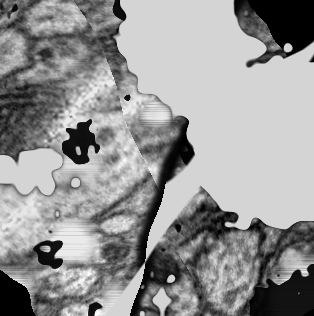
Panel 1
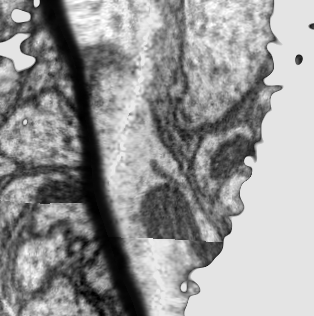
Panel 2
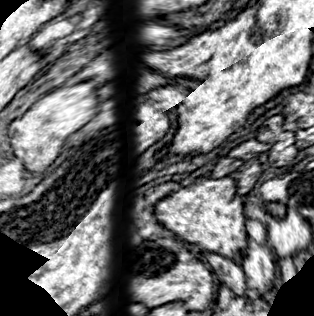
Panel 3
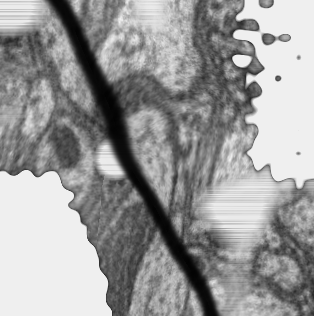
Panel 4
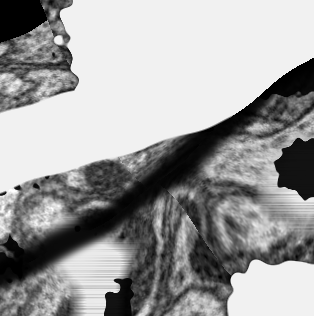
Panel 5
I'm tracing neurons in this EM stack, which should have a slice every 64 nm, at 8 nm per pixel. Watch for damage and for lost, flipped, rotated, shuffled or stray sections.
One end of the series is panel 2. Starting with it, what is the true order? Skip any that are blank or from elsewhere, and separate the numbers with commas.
2, 5, 4, 3, 1

